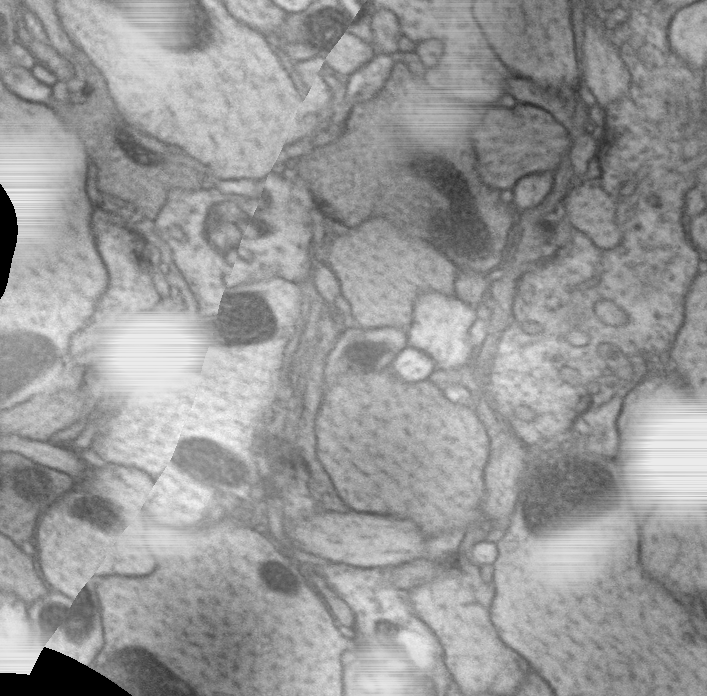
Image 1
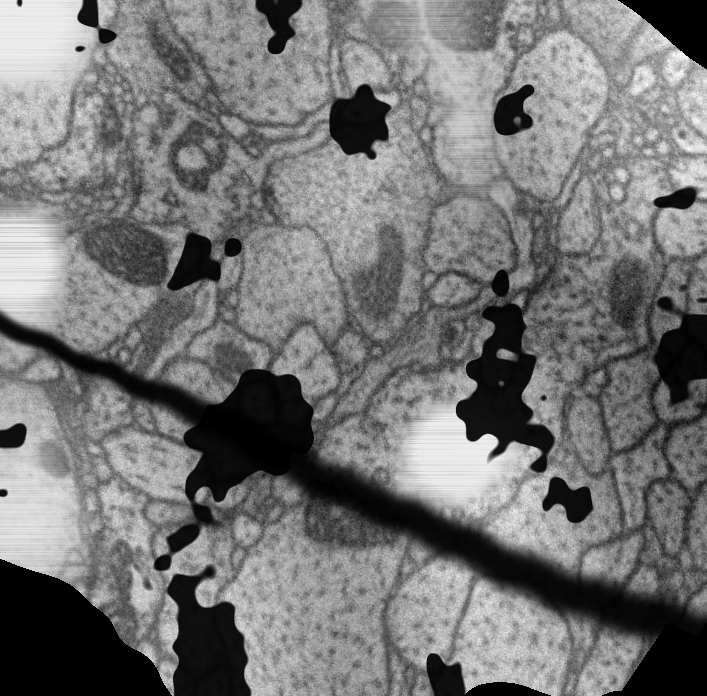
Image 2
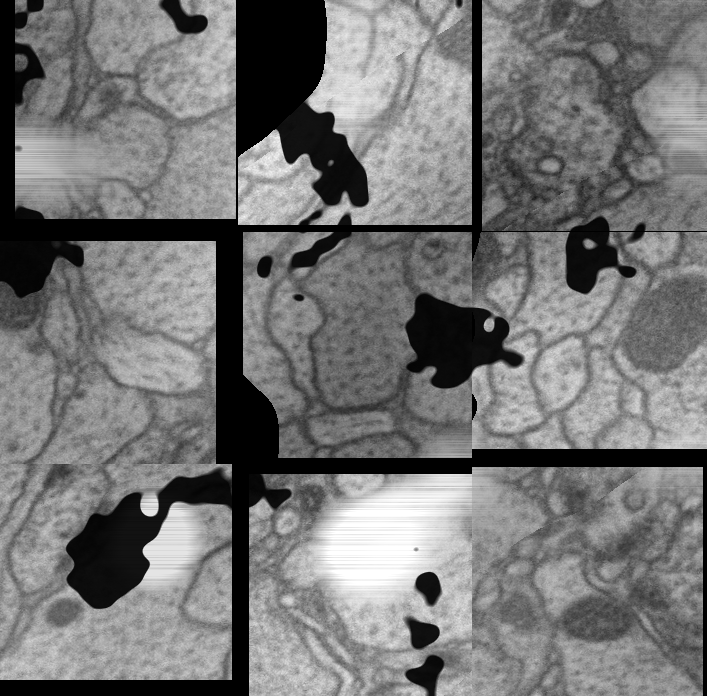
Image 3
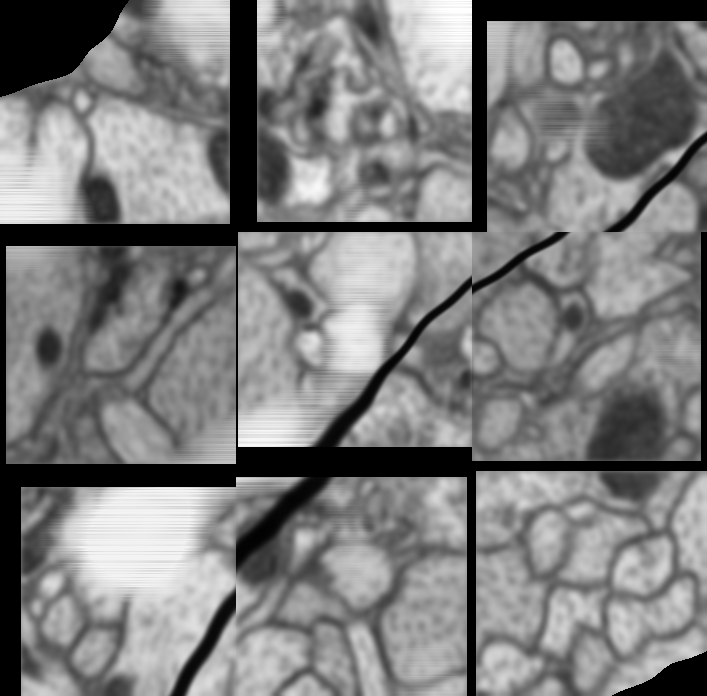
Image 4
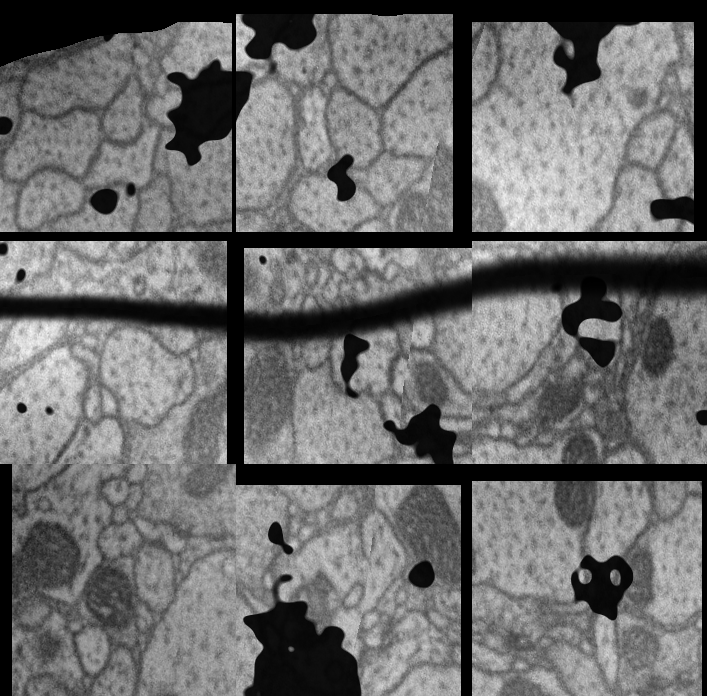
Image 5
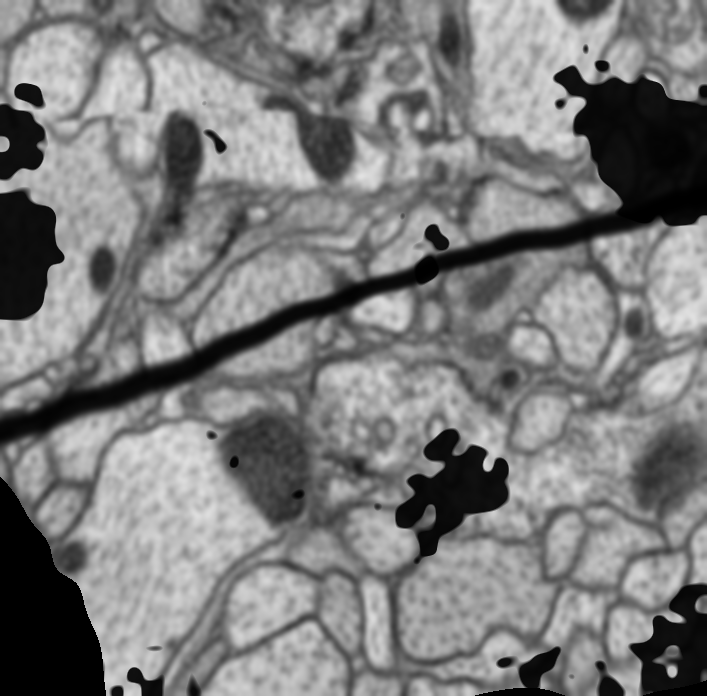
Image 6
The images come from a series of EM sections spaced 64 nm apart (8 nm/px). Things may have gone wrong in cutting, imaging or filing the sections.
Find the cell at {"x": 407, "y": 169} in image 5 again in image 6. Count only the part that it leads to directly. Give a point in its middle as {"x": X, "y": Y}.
{"x": 320, "y": 548}

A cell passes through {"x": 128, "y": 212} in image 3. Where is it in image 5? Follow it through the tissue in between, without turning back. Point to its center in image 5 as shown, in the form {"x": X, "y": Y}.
{"x": 179, "y": 337}

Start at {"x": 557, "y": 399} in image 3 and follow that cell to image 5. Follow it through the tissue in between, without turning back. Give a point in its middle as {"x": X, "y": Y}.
{"x": 46, "y": 195}

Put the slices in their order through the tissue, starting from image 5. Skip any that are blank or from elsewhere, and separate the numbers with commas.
5, 1, 2, 6, 4, 3

